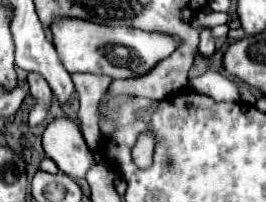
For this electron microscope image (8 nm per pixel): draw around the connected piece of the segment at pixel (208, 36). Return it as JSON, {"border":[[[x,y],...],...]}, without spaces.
{"border":[[[209,28],[201,30],[201,40],[199,40],[199,52],[205,56],[211,56],[215,52],[215,38]]]}

